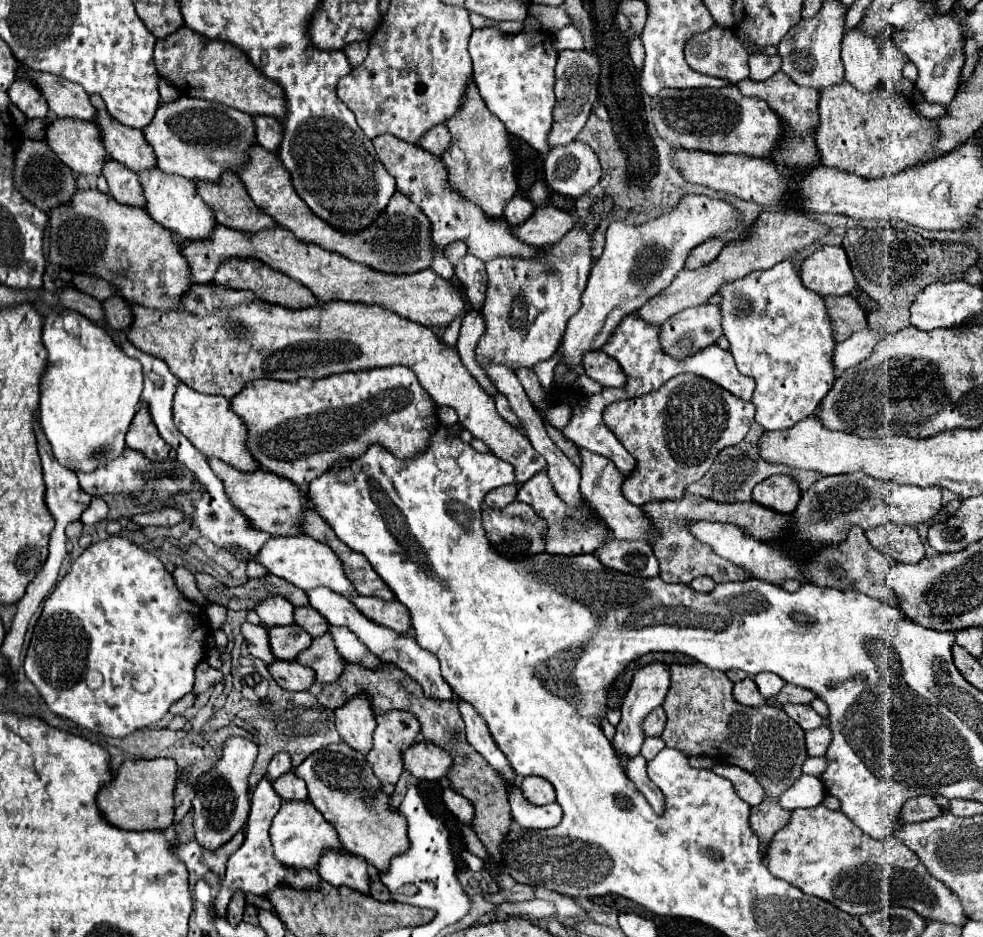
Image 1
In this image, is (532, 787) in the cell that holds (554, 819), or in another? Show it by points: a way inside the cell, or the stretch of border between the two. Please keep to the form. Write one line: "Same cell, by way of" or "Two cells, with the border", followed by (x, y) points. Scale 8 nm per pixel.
Two cells, with the border (518, 785), (520, 787), (520, 790), (522, 790), (523, 792), (524, 798), (530, 804), (535, 804), (536, 806), (545, 806), (546, 804), (556, 802)

